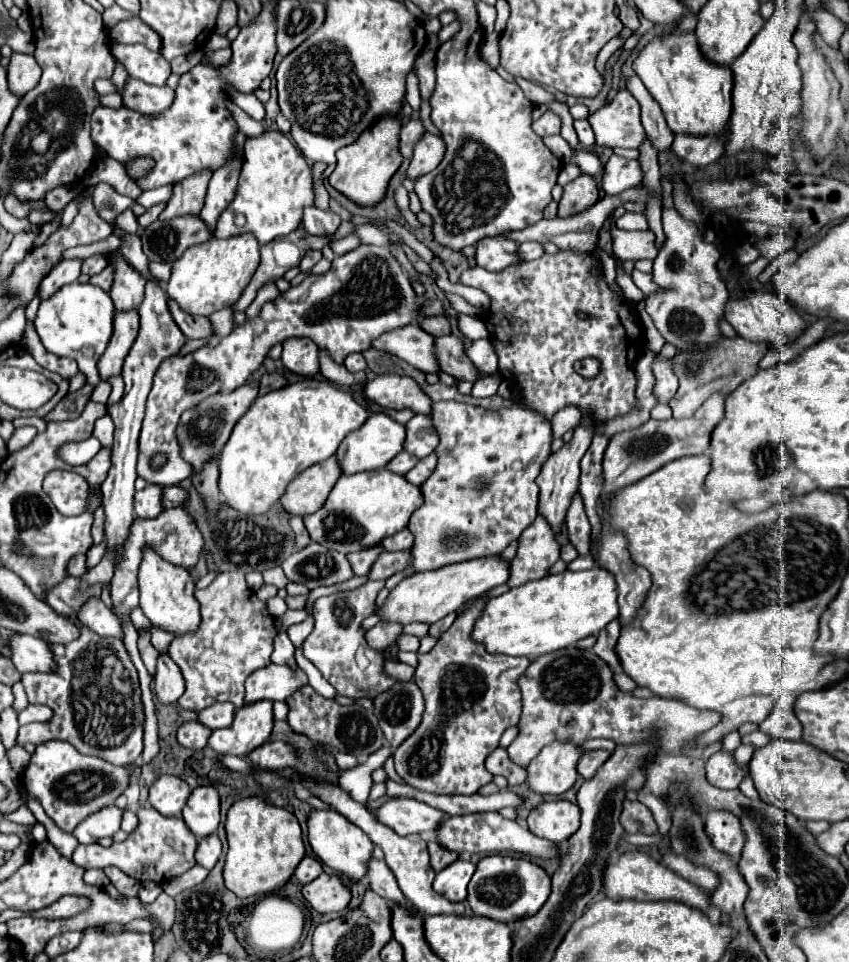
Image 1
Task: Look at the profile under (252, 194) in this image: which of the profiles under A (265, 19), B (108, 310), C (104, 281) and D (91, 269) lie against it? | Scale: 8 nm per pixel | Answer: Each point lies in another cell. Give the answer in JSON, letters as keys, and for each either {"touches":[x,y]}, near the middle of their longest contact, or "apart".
{"A":{"touches":[243,156]},"B":"apart","C":"apart","D":"apart"}

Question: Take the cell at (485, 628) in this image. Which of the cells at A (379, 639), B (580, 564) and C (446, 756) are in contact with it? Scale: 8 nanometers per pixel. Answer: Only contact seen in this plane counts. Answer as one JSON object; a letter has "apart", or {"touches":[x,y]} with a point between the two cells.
{"A":"apart","B":{"touches":[580,570]},"C":{"touches":[484,646]}}

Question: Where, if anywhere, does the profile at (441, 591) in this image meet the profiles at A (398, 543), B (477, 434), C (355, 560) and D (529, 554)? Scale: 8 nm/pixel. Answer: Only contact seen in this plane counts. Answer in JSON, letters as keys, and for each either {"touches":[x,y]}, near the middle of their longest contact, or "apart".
{"A":"apart","B":{"touches":[444,566]},"C":"apart","D":{"touches":[508,572]}}

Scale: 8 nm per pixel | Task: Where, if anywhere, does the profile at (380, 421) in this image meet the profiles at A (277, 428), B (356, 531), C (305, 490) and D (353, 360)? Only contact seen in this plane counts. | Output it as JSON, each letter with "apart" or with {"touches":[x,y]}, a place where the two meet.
{"A":{"touches":[350,433]},"B":{"touches":[364,470]},"C":{"touches":[339,463]},"D":"apart"}

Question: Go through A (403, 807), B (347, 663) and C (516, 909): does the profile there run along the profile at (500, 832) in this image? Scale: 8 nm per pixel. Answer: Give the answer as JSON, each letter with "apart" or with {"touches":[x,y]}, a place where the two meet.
{"A":{"touches":[439,826]},"B":"apart","C":{"touches":[506,852]}}

